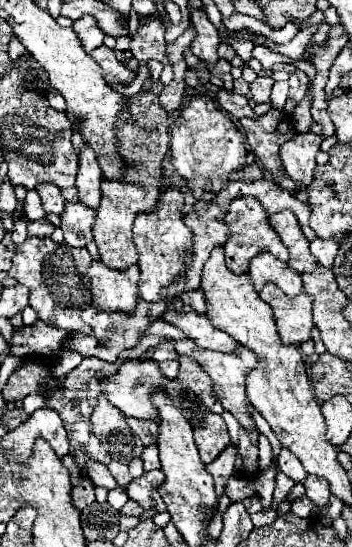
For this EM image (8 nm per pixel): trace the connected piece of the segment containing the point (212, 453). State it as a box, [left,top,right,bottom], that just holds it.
[194,414,230,464]

